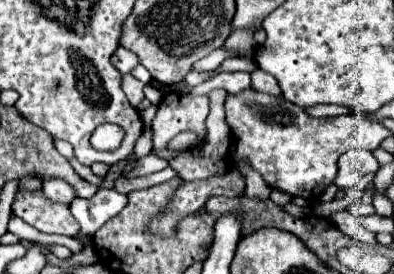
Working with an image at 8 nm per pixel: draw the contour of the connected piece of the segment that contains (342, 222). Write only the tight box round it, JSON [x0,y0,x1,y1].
[332,210,378,246]

